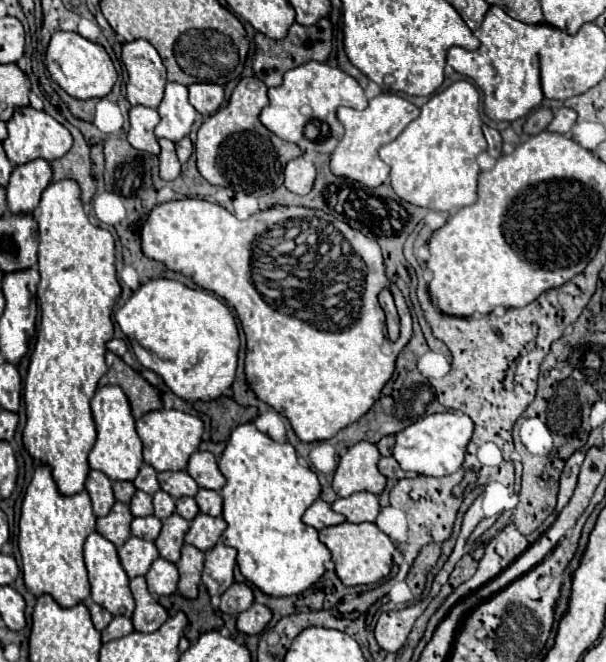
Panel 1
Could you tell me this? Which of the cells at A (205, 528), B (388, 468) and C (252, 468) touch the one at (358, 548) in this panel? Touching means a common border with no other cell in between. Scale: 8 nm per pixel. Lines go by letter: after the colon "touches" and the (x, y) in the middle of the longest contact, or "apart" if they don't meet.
A: apart
B: apart
C: touches (325, 545)

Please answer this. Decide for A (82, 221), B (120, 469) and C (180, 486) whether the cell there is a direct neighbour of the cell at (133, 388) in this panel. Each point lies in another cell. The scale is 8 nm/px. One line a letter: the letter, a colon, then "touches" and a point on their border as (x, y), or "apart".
A: touches (107, 368)
B: touches (125, 396)
C: apart

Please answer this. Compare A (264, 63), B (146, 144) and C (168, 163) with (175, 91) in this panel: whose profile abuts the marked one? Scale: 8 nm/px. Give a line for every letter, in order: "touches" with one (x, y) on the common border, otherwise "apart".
A: apart
B: touches (156, 124)
C: touches (168, 139)

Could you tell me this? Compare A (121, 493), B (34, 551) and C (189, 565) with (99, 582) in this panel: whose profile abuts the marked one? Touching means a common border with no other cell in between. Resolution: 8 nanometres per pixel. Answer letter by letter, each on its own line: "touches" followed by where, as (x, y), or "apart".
A: apart
B: touches (85, 563)
C: apart

